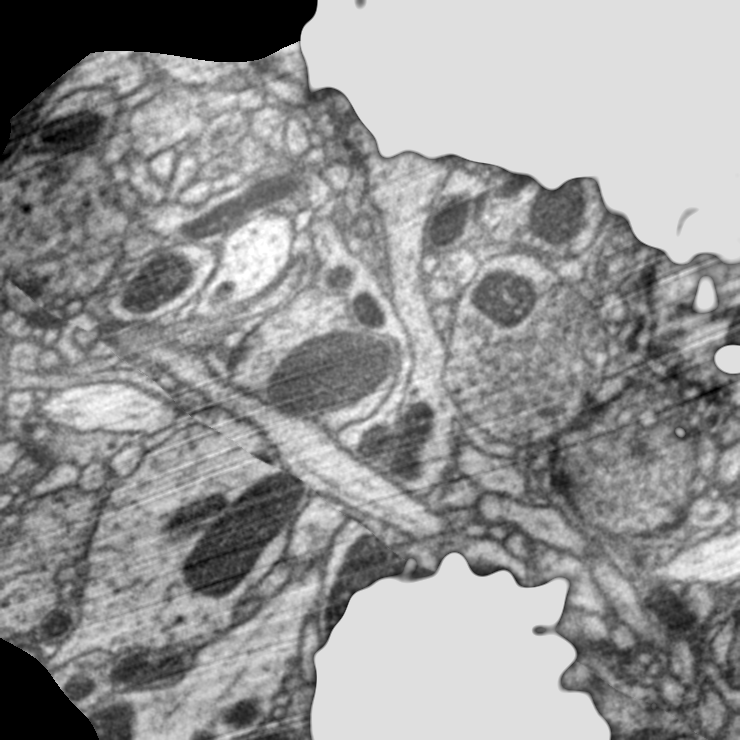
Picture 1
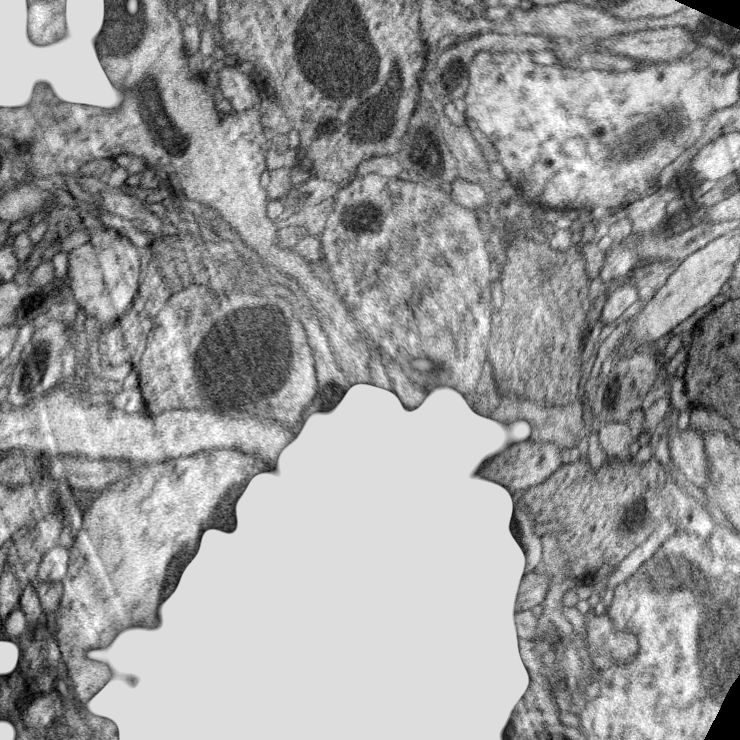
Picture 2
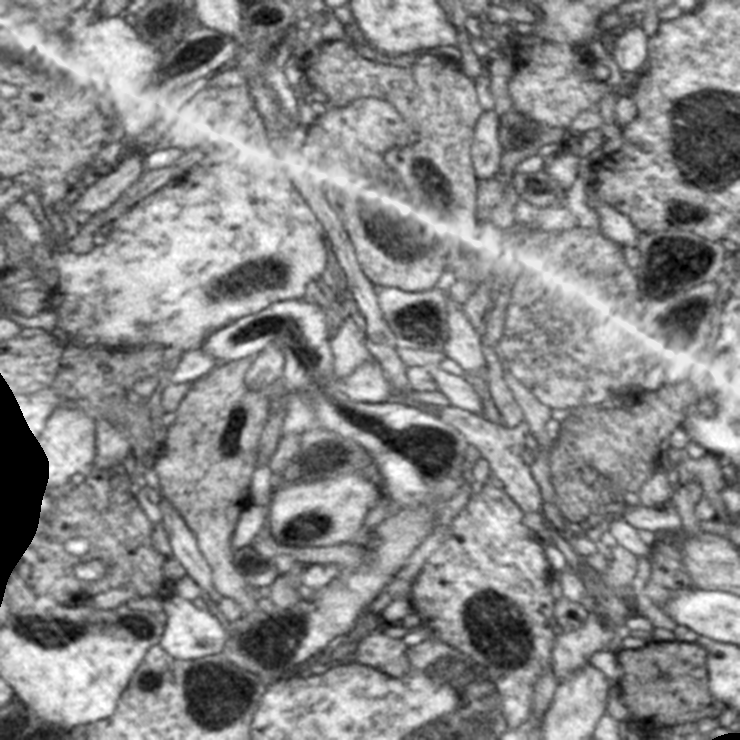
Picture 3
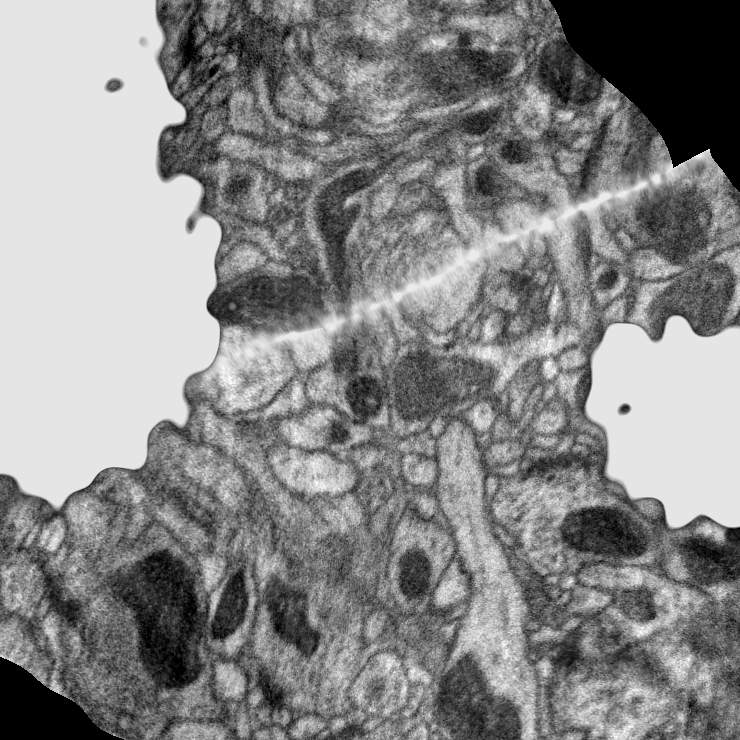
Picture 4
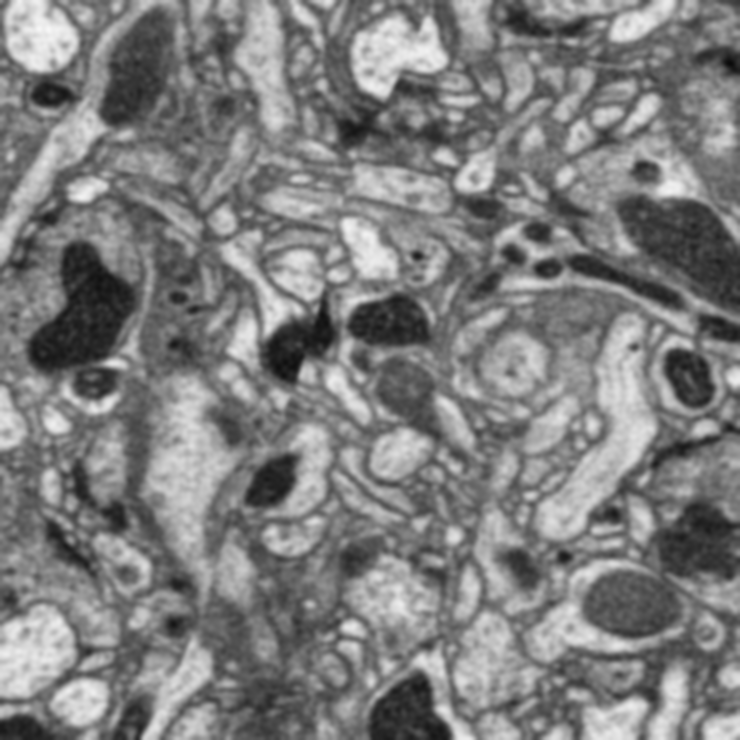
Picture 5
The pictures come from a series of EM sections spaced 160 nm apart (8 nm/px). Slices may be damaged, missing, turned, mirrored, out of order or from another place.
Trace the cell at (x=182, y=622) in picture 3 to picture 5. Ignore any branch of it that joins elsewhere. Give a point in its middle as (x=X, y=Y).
(x=77, y=702)

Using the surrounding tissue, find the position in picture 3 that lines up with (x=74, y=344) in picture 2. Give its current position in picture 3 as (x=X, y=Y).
(x=310, y=32)

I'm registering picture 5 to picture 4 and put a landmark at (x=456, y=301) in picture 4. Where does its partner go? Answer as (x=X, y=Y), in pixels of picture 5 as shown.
(x=495, y=398)

